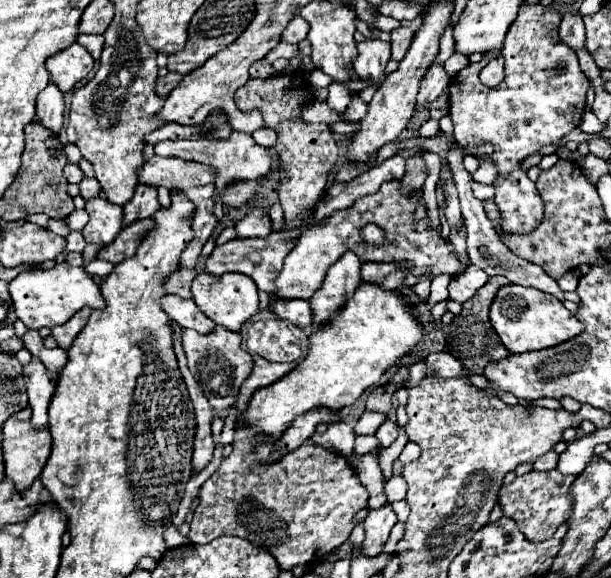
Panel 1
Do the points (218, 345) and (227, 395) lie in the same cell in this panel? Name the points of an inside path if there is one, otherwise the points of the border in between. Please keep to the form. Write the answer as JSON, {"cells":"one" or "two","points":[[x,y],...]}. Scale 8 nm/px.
{"cells":"one","points":[[221,370]]}

